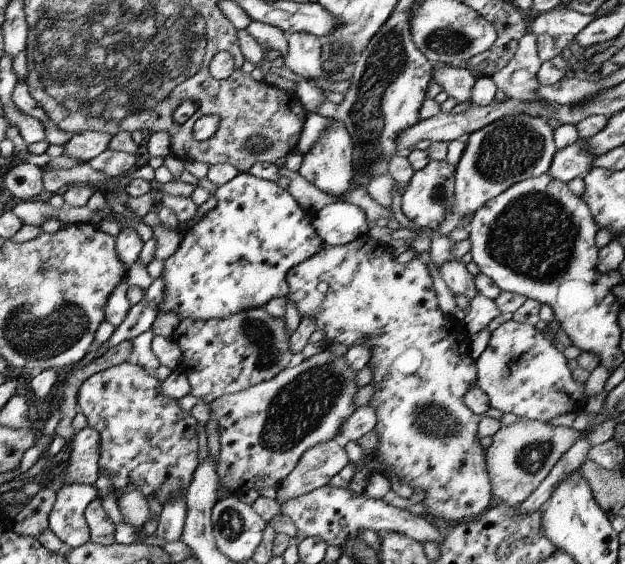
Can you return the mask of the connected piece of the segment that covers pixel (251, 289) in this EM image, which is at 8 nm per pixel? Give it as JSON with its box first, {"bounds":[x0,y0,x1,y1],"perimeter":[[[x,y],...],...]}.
{"bounds":[157,173,324,321],"perimeter":[[[239,173],[234,179],[221,185],[214,196],[218,201],[216,207],[206,212],[203,218],[199,219],[192,227],[183,231],[183,238],[178,249],[168,259],[164,260],[164,268],[160,277],[163,279],[165,290],[163,291],[163,300],[157,305],[158,314],[175,313],[180,321],[188,318],[194,320],[223,320],[244,310],[262,308],[274,298],[285,298],[287,296],[289,290],[287,275],[290,269],[317,254],[324,244],[322,238],[314,229],[313,214],[304,211],[287,192],[287,189],[282,189],[277,182],[265,180],[250,173]]]}

